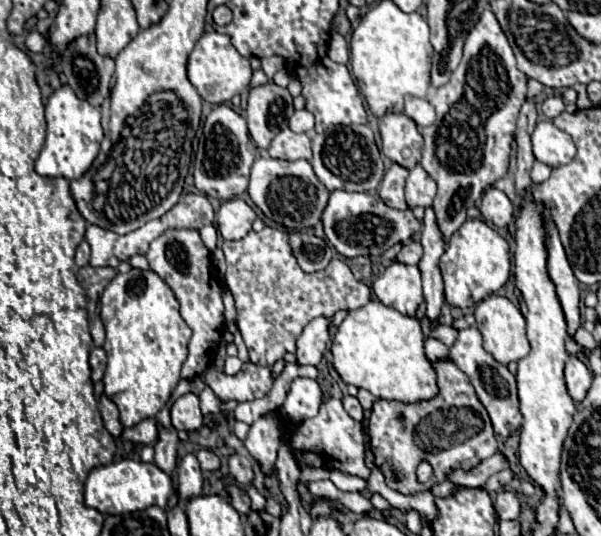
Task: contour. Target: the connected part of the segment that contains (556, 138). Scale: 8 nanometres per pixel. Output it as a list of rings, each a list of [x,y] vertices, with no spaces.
[[[542,121],[536,125],[532,133],[532,145],[534,145],[534,157],[550,167],[566,165],[576,155],[576,145],[572,137],[554,127],[552,121]]]

